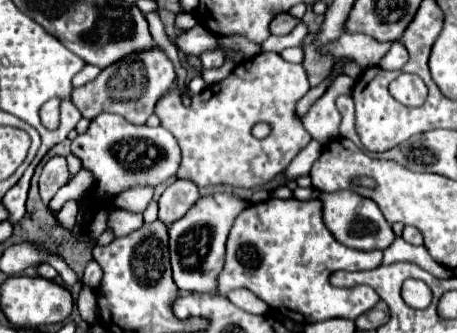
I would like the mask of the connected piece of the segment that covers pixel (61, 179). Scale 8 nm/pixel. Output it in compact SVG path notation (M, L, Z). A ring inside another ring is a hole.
M50 157L48 163L44 165L42 169L42 175L40 175L40 195L42 195L42 201L48 203L56 191L66 185L70 179L70 171L68 171L68 163L66 163L66 157Z

